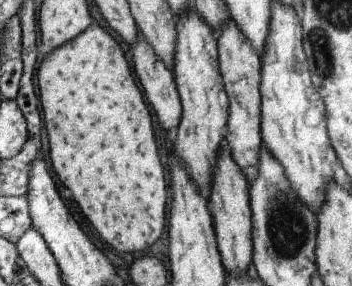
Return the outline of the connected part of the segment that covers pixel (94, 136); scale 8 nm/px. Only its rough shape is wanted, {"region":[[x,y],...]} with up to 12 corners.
{"region":[[100,24],[36,76],[50,164],[118,252],[164,232],[168,184]]}

